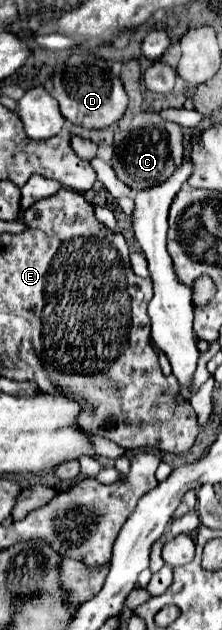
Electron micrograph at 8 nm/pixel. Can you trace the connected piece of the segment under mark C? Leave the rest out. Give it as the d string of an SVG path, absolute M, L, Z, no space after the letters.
M152 119L144 125L136 125L120 143L114 145L112 169L116 177L126 183L134 191L142 191L146 187L156 187L170 179L170 175L182 165L184 157L184 137L182 129L176 123Z

